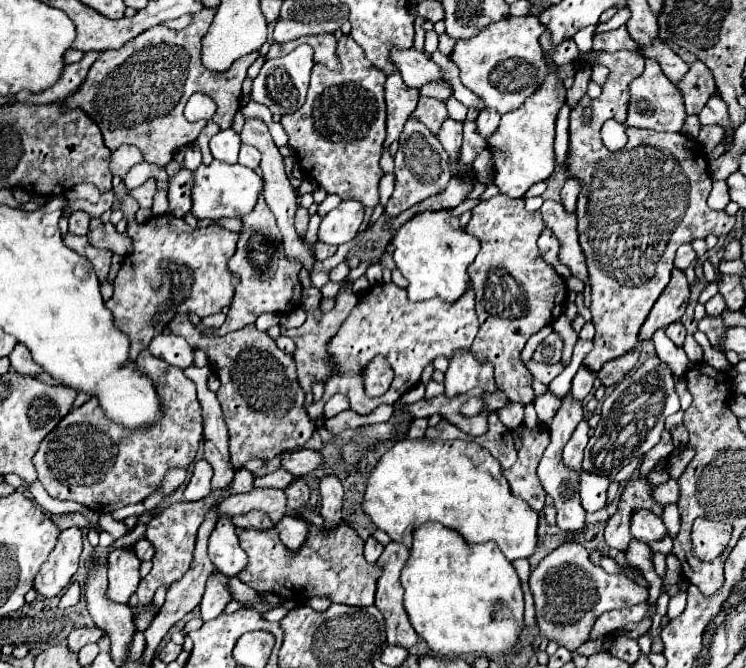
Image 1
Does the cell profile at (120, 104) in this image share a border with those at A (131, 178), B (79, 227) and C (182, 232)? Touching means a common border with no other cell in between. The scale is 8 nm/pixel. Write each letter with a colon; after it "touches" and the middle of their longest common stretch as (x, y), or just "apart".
A: touches (153, 164)
B: apart
C: apart

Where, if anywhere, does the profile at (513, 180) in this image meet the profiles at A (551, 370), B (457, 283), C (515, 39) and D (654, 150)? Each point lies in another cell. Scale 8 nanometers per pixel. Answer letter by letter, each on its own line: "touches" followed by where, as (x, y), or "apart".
A: apart
B: apart
C: touches (534, 91)
D: touches (552, 60)

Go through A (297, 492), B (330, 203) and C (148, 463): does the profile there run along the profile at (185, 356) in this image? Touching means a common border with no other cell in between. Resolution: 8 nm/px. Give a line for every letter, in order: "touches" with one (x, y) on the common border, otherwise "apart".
A: apart
B: apart
C: touches (164, 360)

